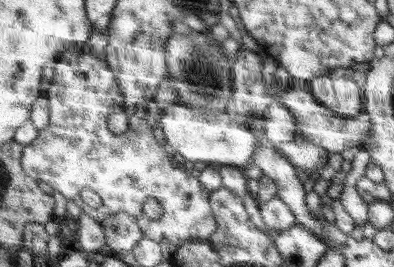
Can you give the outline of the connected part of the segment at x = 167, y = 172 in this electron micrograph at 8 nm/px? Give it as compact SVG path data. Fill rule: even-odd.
M87 49L79 52L65 52L65 54L62 55L63 58L59 57L59 60L54 64L54 77L51 86L48 88L47 92L45 92L50 108L49 124L38 131L38 135L35 137L35 140L22 150L21 163L25 174L33 180L46 182L51 186L51 188L53 188L53 190L57 190L59 194L63 194L68 201L74 202L79 206L85 215L89 215L100 224L104 221L104 218L107 218L108 216L117 215L117 213L125 213L127 215L134 216L137 226L141 229L144 237L150 238L158 243L163 240L164 242L171 242L171 244L182 245L187 242L198 241L213 236L214 232L218 228L218 223L214 218L214 212L211 211L210 196L212 190L205 190L205 188L203 188L203 184L198 181L198 178L189 174L190 164L183 162L174 155L173 150L169 148L167 144L163 145L163 142L159 142L159 138L155 138L156 126L151 126L151 122L148 122L147 119L141 119L137 118L135 115L131 115L129 119L129 128L122 135L115 135L107 128L107 117L109 114L124 112L125 110L125 106L123 105L123 95L121 95L121 89L119 89L119 85L117 85L114 70L111 70L111 67L107 66L105 60L95 58L95 56L93 56L93 54L91 54ZM83 188L91 188L91 190L101 198L102 206L100 209L92 209L81 200L80 194ZM148 198L154 198L157 200L157 203L163 207L163 215L159 218L149 218L149 216L143 214L143 204L145 204L145 200Z

